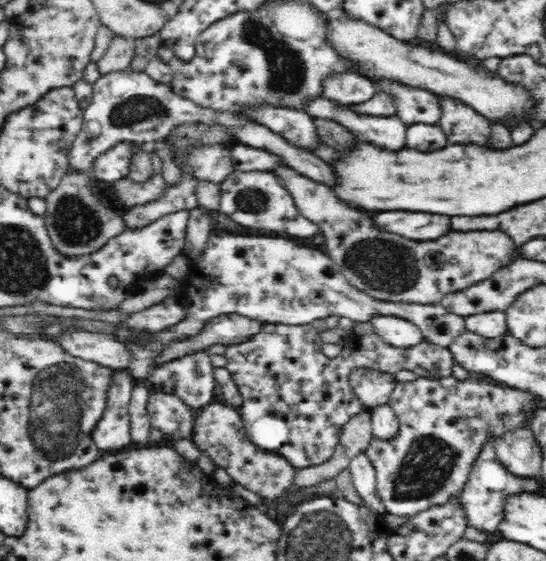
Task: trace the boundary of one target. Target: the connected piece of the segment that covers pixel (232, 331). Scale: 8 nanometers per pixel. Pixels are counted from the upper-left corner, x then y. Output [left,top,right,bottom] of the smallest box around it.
[155,314,263,367]

